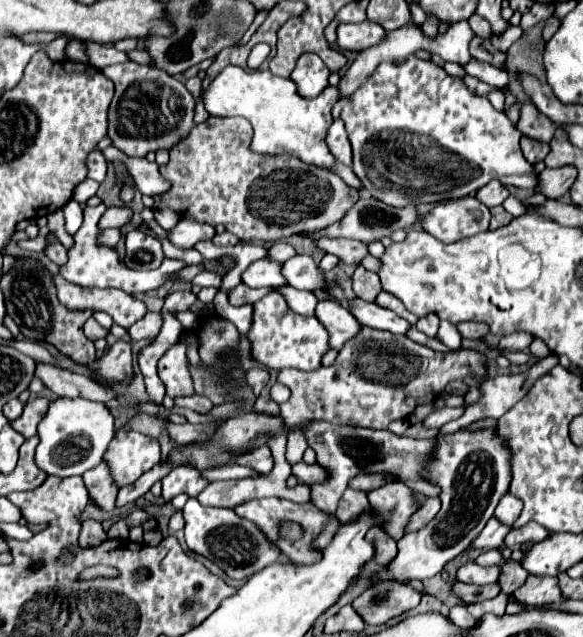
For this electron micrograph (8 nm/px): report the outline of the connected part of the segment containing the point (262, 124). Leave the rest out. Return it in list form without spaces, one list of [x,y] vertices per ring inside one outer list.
[[[229,65],[217,77],[215,83],[209,85],[207,91],[201,93],[205,109],[211,115],[219,117],[245,117],[253,125],[253,141],[251,151],[263,155],[281,155],[289,153],[299,157],[307,165],[317,165],[327,171],[335,171],[337,159],[329,151],[325,143],[327,129],[333,123],[331,109],[341,99],[339,87],[329,85],[319,97],[303,97],[297,91],[297,83],[293,79],[283,79],[273,75],[271,71],[245,71],[243,67]]]

